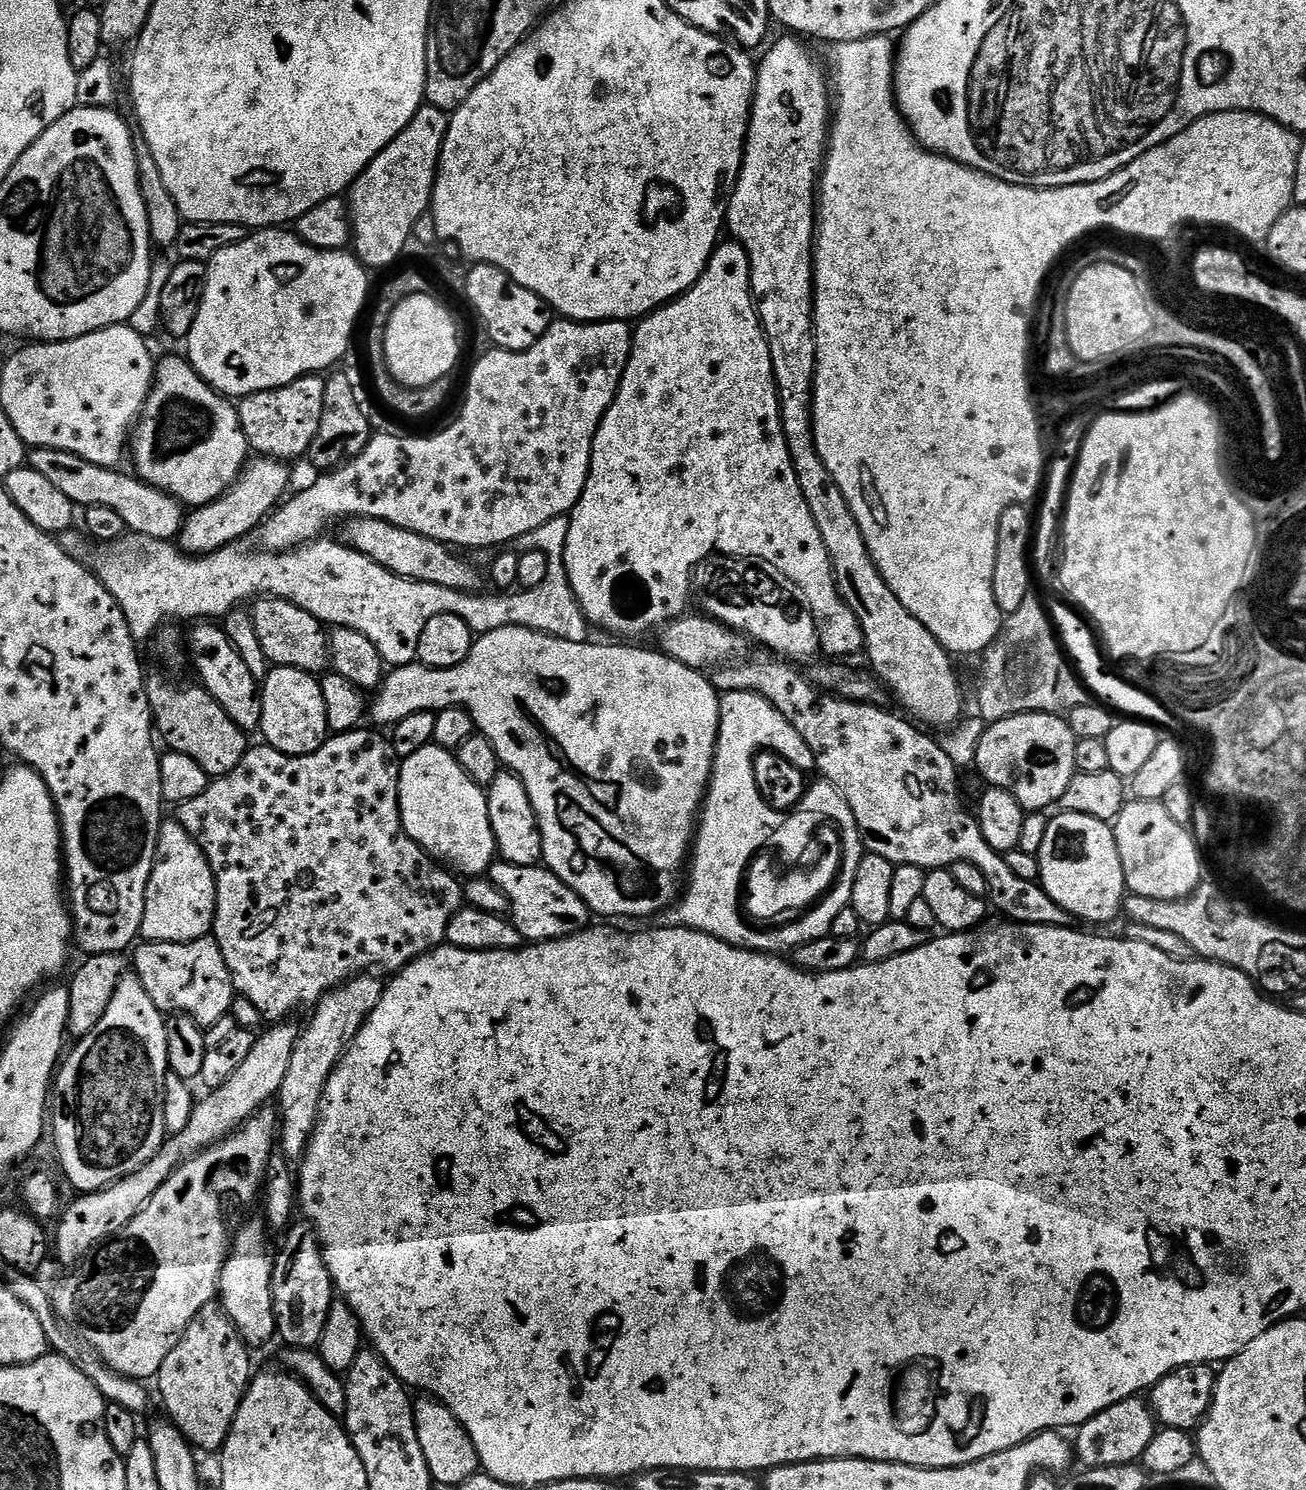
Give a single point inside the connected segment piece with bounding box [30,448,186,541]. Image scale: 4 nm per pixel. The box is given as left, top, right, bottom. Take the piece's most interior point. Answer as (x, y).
(144, 509)

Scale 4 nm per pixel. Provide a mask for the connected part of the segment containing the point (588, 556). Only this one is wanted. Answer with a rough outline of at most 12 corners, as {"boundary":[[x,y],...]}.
{"boundary":[[741,244],[635,325],[568,516],[589,625],[767,564],[862,626],[794,474]]}

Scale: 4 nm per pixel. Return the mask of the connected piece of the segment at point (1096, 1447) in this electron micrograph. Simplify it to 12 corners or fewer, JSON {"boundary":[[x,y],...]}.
{"boundary":[[1140,1398],[1123,1400],[1075,1433],[1085,1469],[1135,1465],[1156,1437]]}

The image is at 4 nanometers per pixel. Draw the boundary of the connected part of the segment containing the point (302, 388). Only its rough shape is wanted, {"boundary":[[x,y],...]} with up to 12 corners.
{"boundary":[[323,375],[243,397],[249,449],[307,457],[321,425]]}

